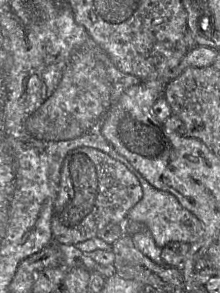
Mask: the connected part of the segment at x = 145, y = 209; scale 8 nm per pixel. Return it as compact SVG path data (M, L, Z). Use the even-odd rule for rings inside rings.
M135 169L132 171L141 187L142 198L132 207L128 214L127 222L138 222L145 225L151 233L157 247L163 248L170 242L182 242L192 245L203 236L203 225L190 211L183 208L178 200L170 193L160 191L151 186Z

